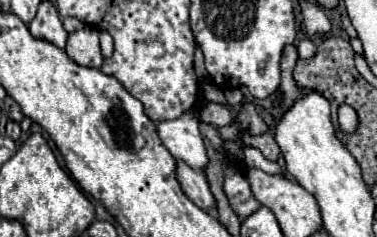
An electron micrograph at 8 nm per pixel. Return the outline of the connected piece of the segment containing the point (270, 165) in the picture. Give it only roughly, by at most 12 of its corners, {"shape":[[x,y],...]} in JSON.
{"shape":[[255,147],[245,149],[247,167],[281,173],[281,167],[265,159]]}

